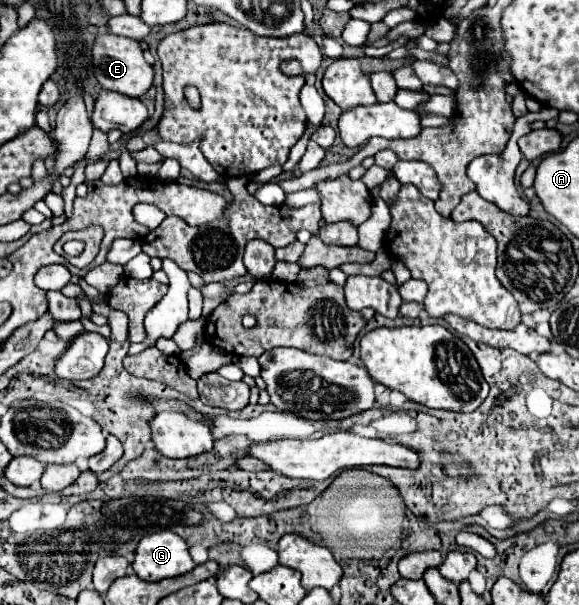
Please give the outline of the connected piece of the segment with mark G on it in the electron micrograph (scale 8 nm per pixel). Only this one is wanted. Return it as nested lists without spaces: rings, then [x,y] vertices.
[[[170,530],[144,536],[132,562],[134,572],[144,580],[174,578],[190,572],[194,566],[186,542]]]

